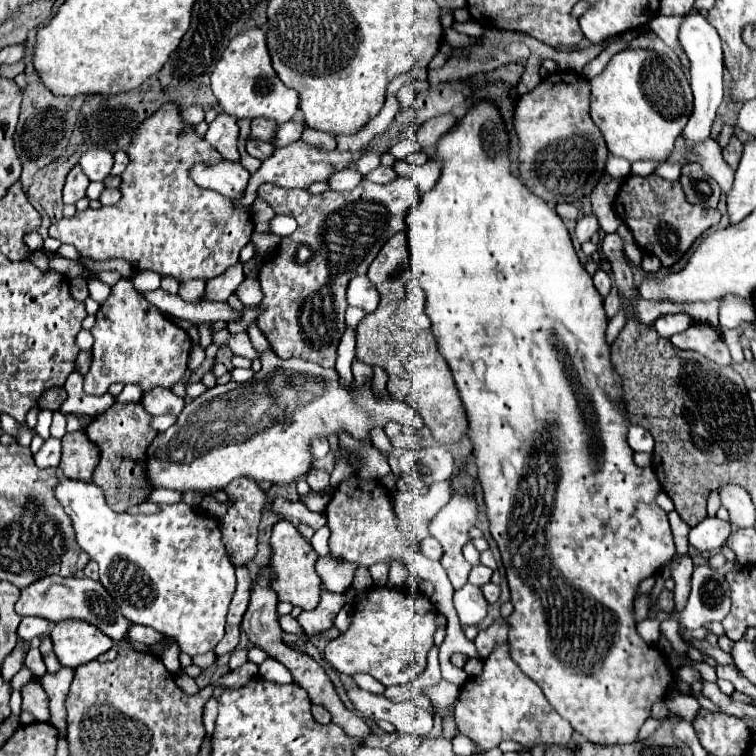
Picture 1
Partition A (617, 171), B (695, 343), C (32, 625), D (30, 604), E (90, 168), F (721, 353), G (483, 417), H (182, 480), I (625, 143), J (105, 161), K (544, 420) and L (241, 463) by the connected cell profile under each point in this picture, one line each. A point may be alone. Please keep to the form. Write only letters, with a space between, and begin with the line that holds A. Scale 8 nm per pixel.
A
B F
C
D
E J
G K
H L
I

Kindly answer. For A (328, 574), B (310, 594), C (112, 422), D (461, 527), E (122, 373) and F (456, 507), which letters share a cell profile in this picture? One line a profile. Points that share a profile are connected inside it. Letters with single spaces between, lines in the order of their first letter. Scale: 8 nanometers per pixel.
A
B
C
D F
E

